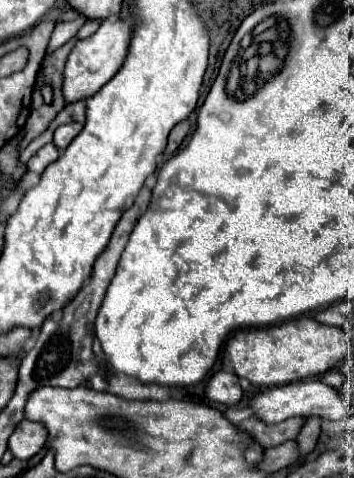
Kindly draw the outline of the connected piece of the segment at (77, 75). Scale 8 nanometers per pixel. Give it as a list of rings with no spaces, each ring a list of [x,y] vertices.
[[[106,19],[104,25],[100,25],[94,35],[74,45],[72,53],[68,55],[62,81],[62,95],[66,105],[92,97],[106,81],[110,81],[110,77],[116,73],[116,69],[120,69],[120,65],[126,59],[130,33],[132,33],[132,23],[124,23],[120,19],[110,23],[110,19]]]

